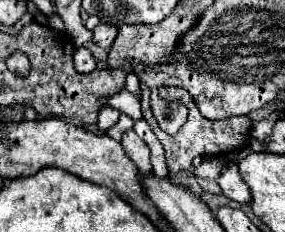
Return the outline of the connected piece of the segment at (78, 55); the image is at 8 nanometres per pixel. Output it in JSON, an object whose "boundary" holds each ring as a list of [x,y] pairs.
{"boundary":[[[77,48],[75,50],[75,70],[81,74],[89,74],[95,70],[95,60],[93,54],[87,48]]]}

